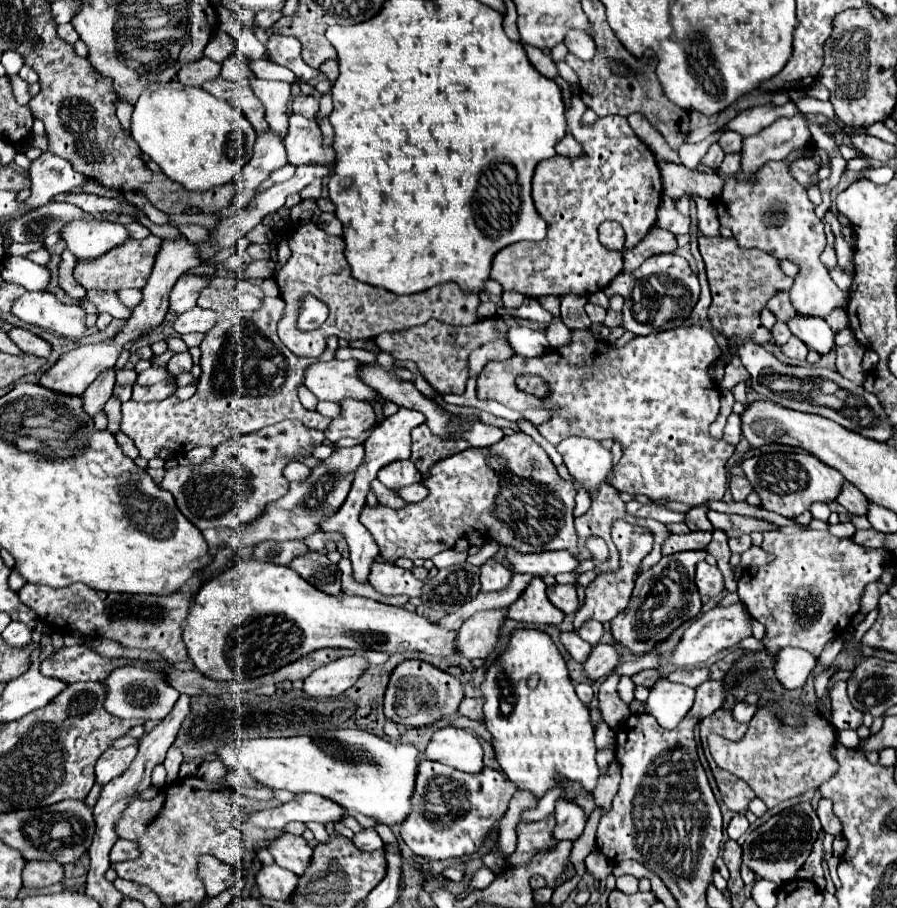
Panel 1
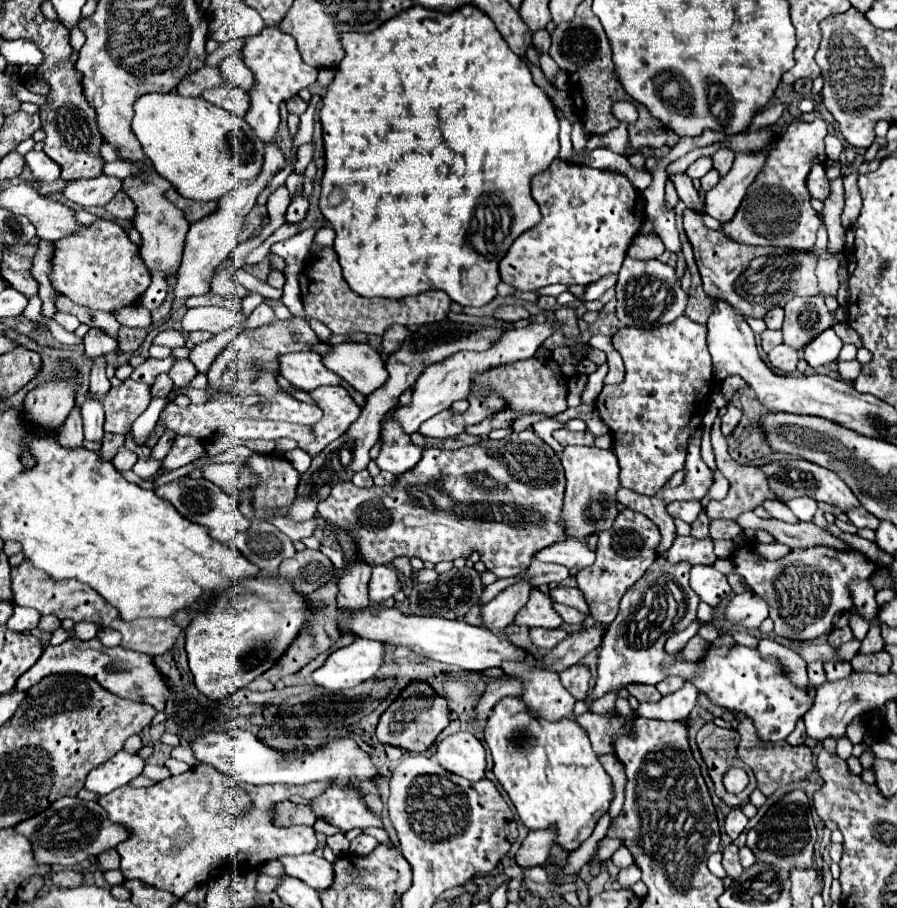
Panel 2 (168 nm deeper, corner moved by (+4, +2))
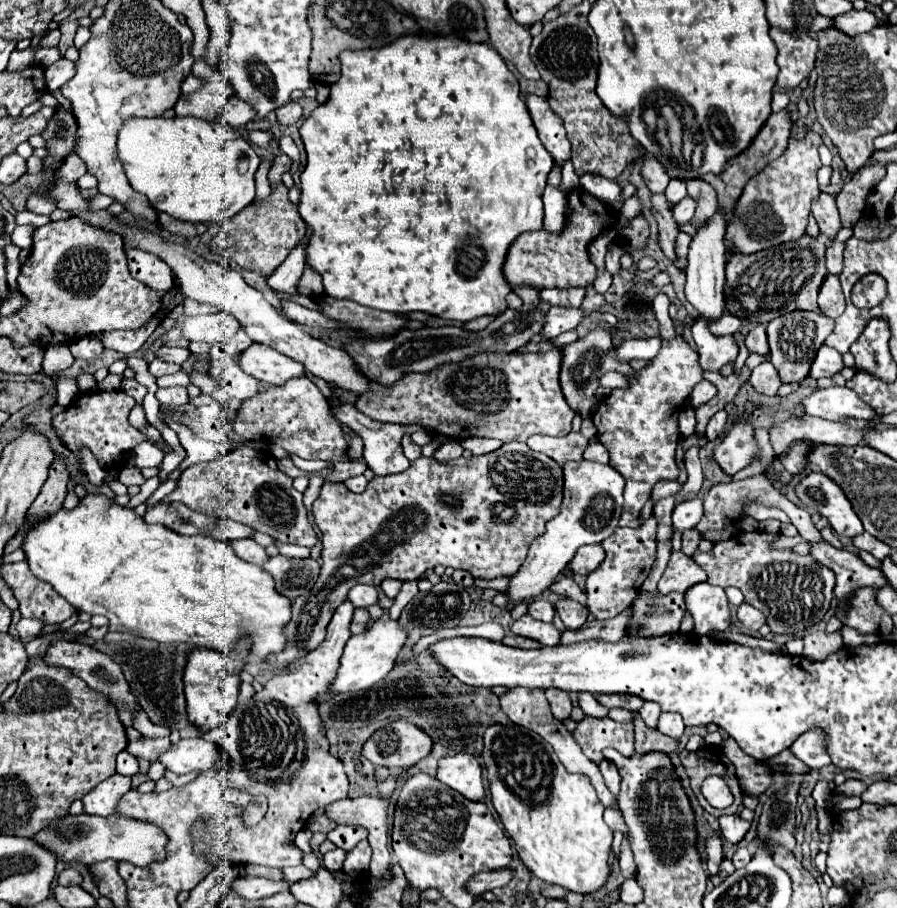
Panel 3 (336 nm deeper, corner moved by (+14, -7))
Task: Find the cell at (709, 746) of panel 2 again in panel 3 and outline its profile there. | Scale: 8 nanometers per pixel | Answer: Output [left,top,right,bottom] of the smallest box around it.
[681,746,743,818]

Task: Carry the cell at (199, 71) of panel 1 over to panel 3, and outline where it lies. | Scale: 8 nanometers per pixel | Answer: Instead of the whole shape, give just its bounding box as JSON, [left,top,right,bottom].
[175,72,235,122]

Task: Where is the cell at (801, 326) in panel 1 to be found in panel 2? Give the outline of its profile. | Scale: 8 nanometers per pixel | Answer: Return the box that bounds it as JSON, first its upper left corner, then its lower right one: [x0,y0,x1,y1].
[807,329,843,367]

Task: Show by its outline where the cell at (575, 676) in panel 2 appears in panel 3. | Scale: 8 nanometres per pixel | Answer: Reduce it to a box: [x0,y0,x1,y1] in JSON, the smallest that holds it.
[545,688,573,720]

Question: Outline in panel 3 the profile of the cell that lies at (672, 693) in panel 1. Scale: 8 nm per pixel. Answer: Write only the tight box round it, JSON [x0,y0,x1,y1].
[659,712,685,740]

